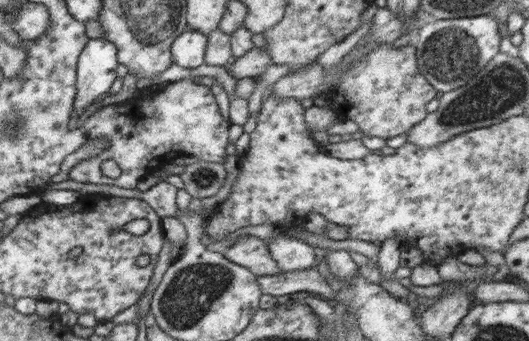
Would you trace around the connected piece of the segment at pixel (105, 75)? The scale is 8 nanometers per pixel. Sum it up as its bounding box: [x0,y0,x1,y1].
[75,38,116,114]

